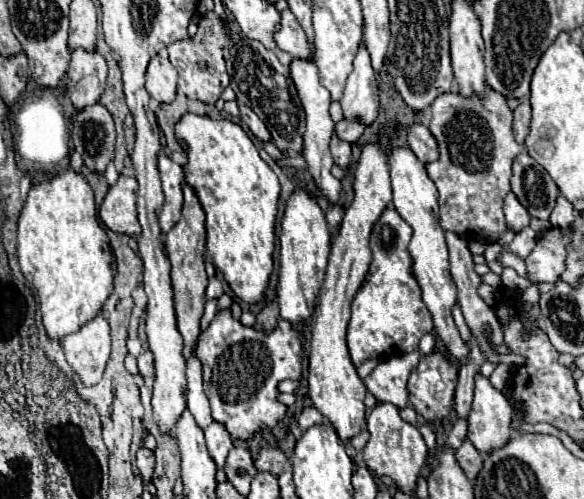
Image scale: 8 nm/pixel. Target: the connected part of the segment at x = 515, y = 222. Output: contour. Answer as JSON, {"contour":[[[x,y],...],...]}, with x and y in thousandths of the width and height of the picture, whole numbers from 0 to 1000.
{"contour":[[[880,387],[866,391],[863,403],[863,431],[866,431],[866,447],[873,459],[890,463],[894,455],[901,455],[908,447],[908,431],[901,423],[901,415],[887,403],[887,395]]]}

